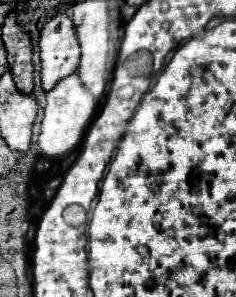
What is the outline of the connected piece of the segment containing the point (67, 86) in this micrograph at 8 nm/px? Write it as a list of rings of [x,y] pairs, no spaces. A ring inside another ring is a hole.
[[[72,72],[72,76],[62,78],[52,90],[46,92],[46,108],[44,108],[44,120],[42,120],[42,132],[38,138],[40,152],[48,158],[58,158],[68,152],[72,152],[84,138],[92,116],[96,108],[96,98],[92,98],[90,90],[80,84],[78,72]]]

